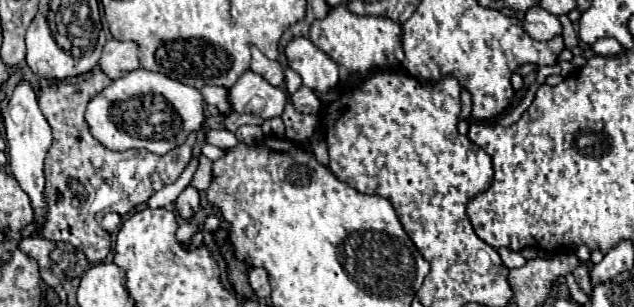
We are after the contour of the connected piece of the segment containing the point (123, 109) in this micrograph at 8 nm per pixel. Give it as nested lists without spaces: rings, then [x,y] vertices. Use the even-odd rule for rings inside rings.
[[[135,69],[115,79],[89,101],[85,111],[89,131],[103,147],[111,151],[147,149],[155,155],[179,147],[191,131],[199,131],[203,119],[203,97],[195,87],[147,69]]]

